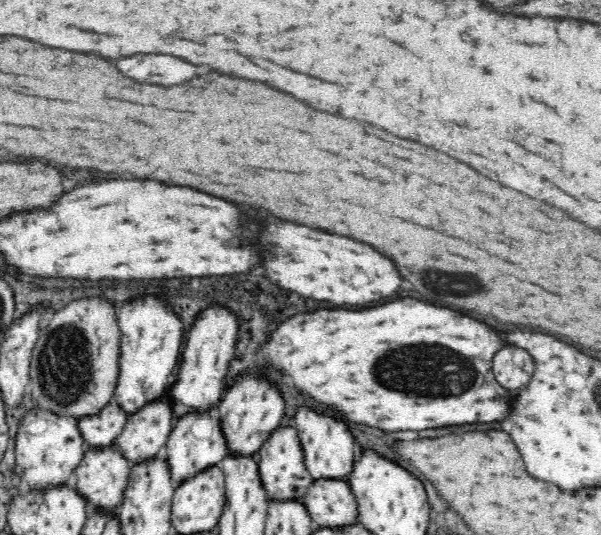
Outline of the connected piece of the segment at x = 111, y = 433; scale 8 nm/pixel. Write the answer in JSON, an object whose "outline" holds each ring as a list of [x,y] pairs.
{"outline":[[[111,401],[97,417],[81,421],[78,430],[88,450],[101,451],[113,447],[125,429],[127,420],[121,408]]]}

